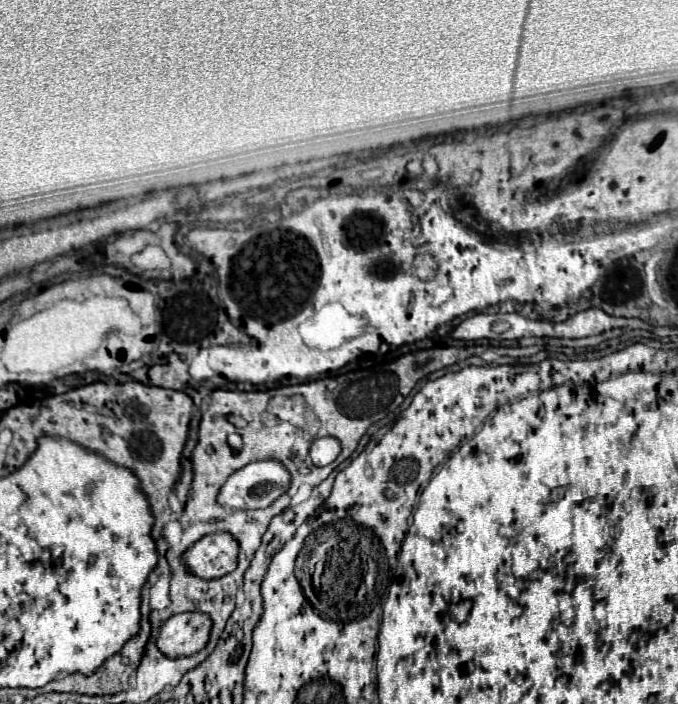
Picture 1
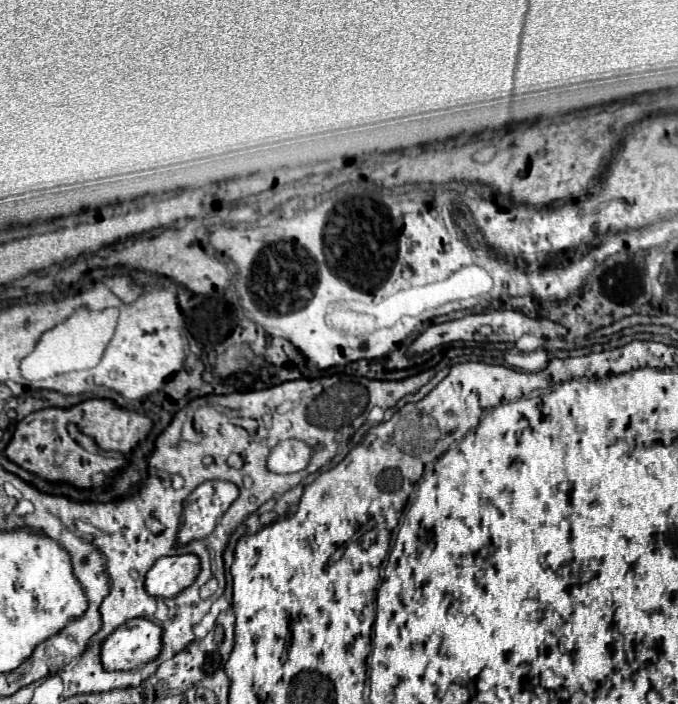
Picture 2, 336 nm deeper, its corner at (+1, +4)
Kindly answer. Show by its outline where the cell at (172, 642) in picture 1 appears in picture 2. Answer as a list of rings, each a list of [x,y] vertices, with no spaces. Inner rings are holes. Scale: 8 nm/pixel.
[[[131,619],[111,633],[101,647],[107,671],[129,671],[145,665],[161,653],[161,625],[151,619]]]

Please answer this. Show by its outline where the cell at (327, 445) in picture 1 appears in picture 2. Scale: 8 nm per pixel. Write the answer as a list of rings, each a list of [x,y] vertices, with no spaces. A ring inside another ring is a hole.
[[[287,439],[275,445],[267,457],[267,467],[273,473],[297,473],[309,465],[311,447],[301,439]]]

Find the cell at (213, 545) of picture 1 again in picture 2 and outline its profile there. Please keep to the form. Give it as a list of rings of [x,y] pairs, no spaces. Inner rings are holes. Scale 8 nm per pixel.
[[[193,553],[169,555],[155,561],[145,579],[145,589],[155,597],[173,597],[193,585],[201,571],[201,561]]]

